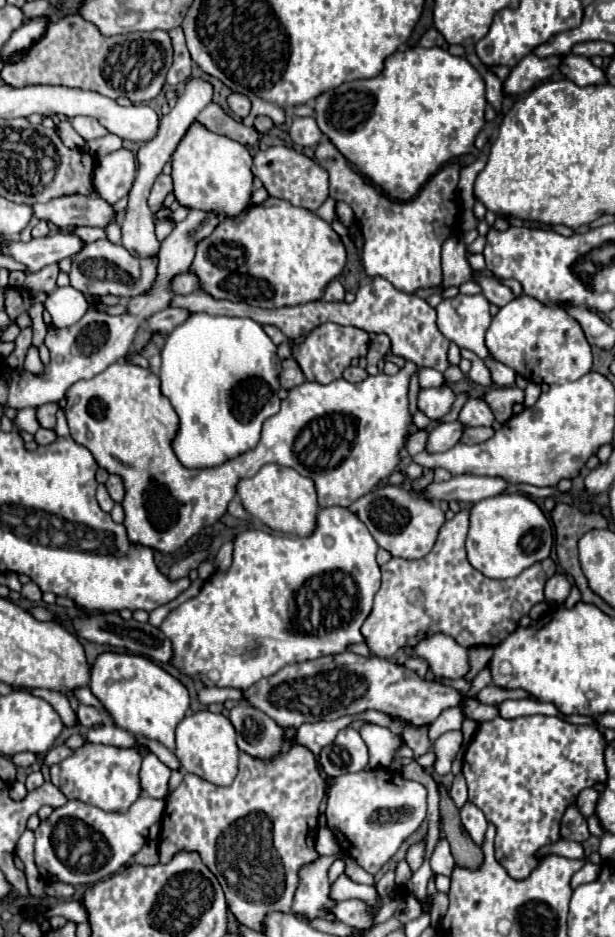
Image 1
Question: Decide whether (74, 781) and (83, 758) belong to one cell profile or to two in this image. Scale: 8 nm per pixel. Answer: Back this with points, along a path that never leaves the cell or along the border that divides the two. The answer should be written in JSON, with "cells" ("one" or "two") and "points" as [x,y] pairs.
{"cells":"one","points":[[75,769]]}

